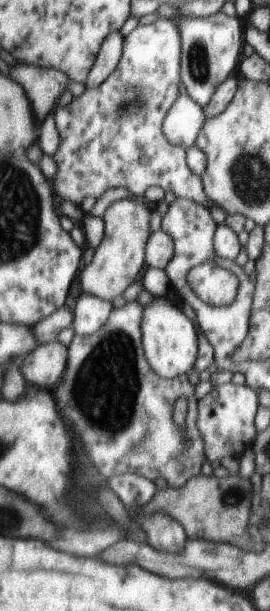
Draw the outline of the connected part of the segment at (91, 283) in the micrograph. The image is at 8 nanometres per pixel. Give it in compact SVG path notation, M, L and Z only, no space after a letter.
M130 199L115 201L105 211L104 237L96 248L89 265L84 265L81 273L81 286L85 293L111 302L123 295L123 291L141 275L141 263L145 265L145 243L149 237L149 211L147 205L133 203Z

